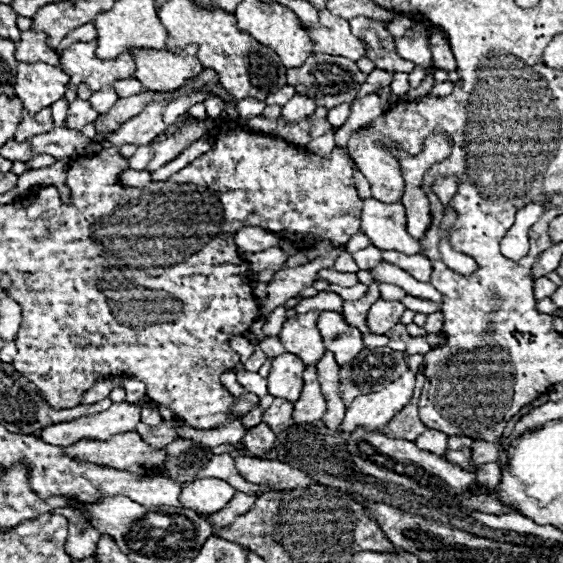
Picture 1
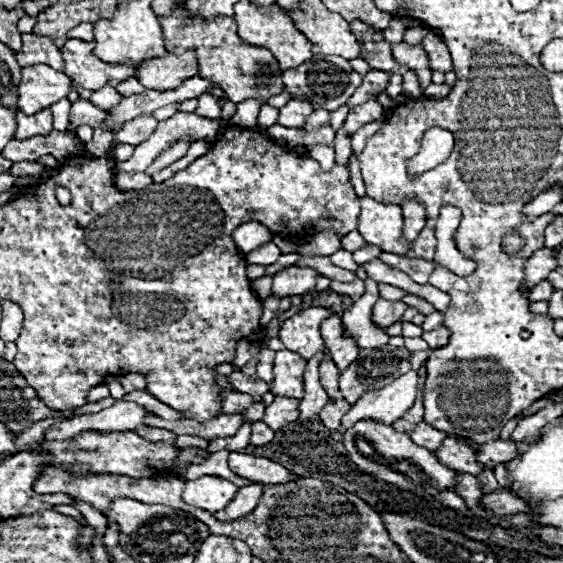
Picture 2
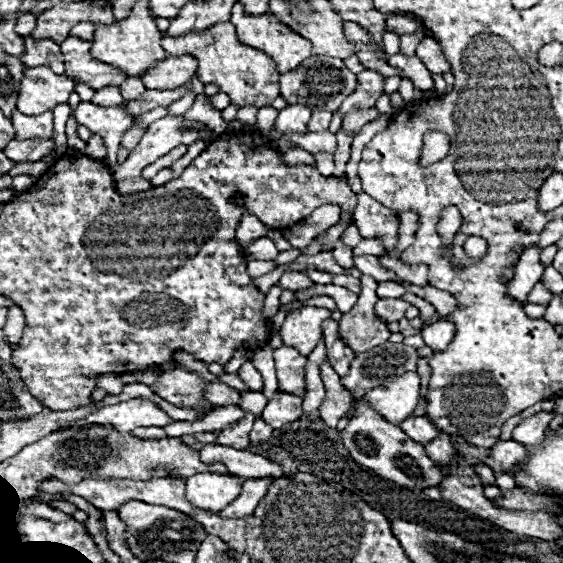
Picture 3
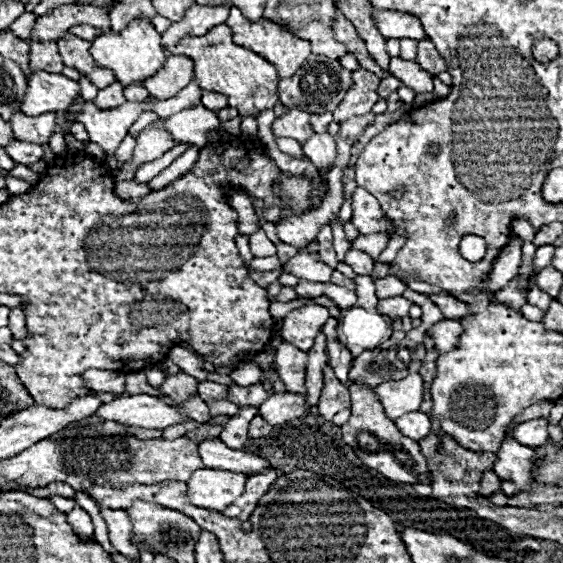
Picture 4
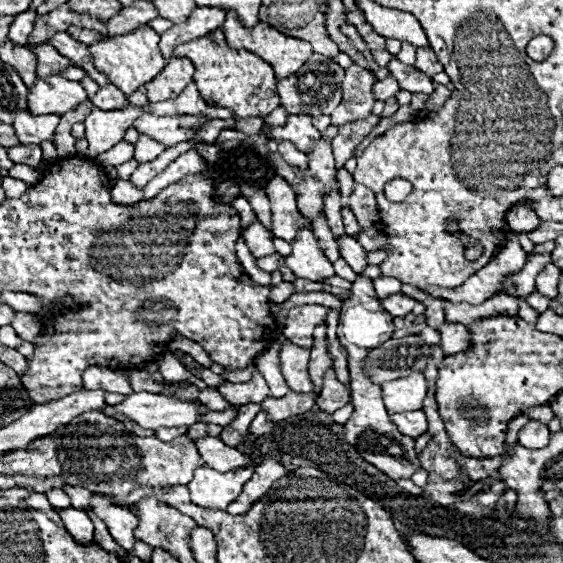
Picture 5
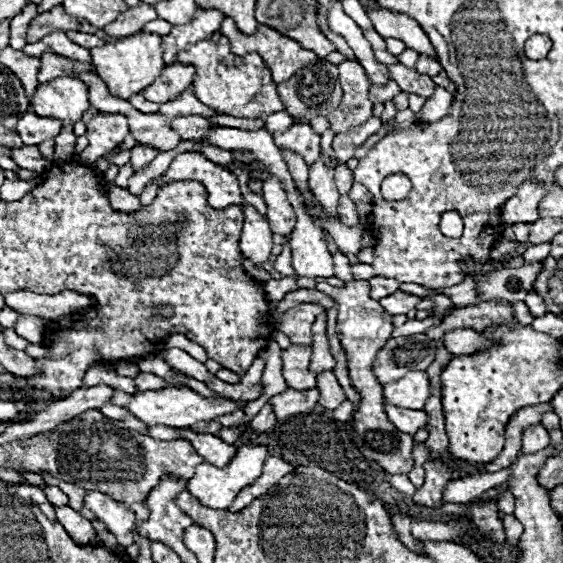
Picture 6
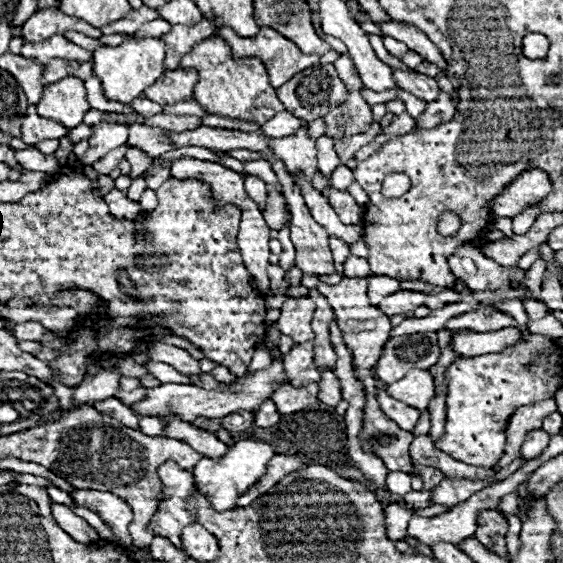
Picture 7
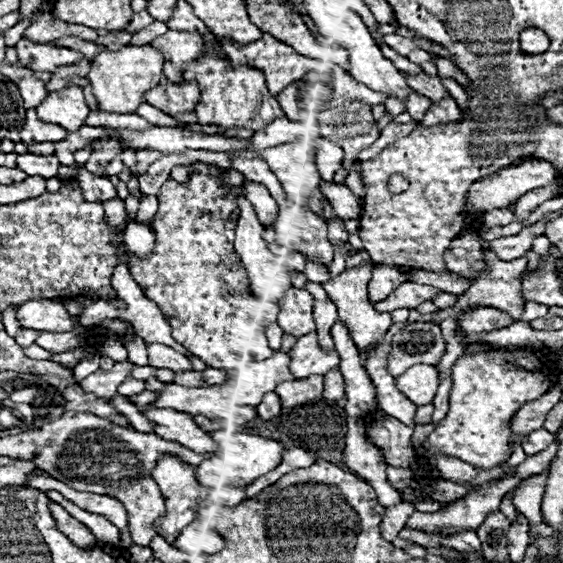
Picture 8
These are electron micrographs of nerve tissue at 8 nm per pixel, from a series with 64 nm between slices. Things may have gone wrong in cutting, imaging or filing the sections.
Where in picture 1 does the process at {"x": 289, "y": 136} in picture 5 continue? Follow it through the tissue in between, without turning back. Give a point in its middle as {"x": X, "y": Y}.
{"x": 299, "y": 109}

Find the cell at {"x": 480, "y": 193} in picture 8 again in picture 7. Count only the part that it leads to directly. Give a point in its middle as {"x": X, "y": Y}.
{"x": 533, "y": 186}

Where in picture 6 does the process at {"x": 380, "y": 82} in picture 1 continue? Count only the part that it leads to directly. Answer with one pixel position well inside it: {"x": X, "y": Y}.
{"x": 356, "y": 109}

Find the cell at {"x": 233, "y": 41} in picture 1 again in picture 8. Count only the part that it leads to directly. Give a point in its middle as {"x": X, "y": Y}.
{"x": 231, "y": 98}

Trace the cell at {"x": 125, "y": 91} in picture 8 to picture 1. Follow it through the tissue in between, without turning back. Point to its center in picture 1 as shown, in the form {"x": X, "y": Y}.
{"x": 133, "y": 24}

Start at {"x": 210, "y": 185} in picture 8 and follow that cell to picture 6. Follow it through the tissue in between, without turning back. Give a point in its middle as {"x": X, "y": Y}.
{"x": 174, "y": 267}

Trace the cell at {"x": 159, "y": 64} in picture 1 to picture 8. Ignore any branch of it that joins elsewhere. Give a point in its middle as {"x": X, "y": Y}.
{"x": 171, "y": 99}

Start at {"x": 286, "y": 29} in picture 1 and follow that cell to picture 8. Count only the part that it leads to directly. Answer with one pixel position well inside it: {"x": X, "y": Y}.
{"x": 282, "y": 65}

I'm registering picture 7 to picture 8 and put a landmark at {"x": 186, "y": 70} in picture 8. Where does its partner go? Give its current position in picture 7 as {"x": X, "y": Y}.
{"x": 187, "y": 66}

